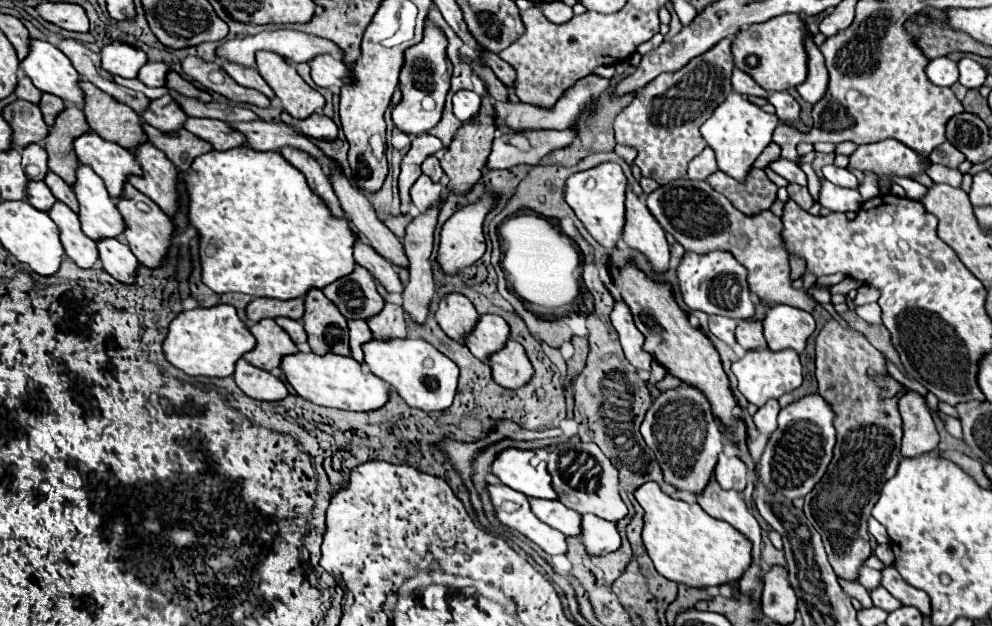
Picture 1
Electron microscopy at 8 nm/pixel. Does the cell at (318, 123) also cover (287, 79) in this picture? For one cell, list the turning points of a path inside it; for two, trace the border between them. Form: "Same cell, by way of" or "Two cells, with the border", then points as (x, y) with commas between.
Two cells, with the border (282, 110), (287, 111), (295, 119), (307, 119), (313, 113), (322, 111)

